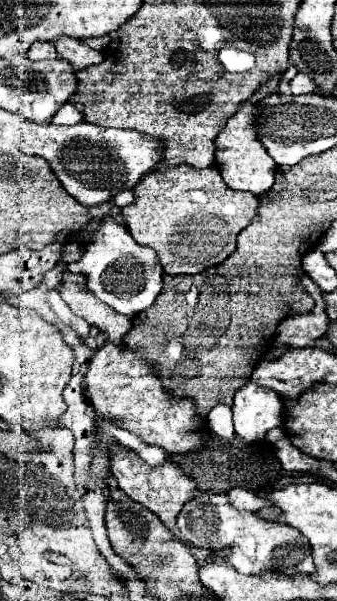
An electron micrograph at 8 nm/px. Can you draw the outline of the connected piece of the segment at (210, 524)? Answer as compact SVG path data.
M199 493L191 501L187 501L177 517L177 529L181 533L181 539L197 547L207 547L209 551L217 551L229 545L233 549L229 553L229 563L245 575L261 573L265 569L275 569L285 575L315 571L309 541L301 531L285 523L261 519L257 511L233 507L229 493Z

